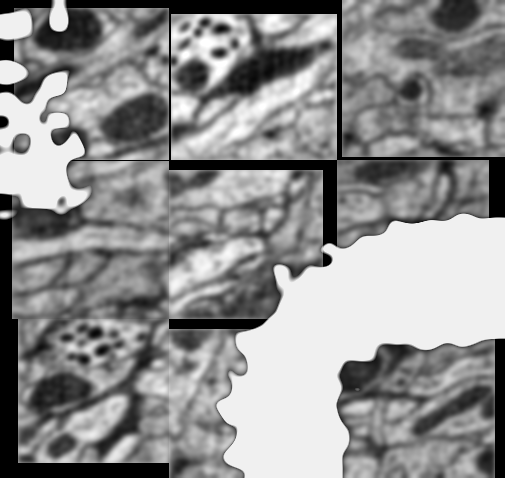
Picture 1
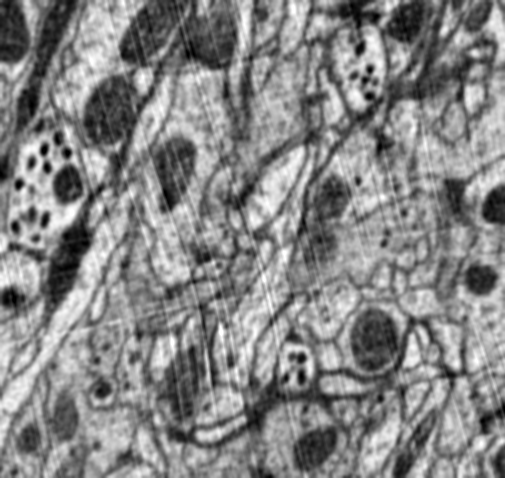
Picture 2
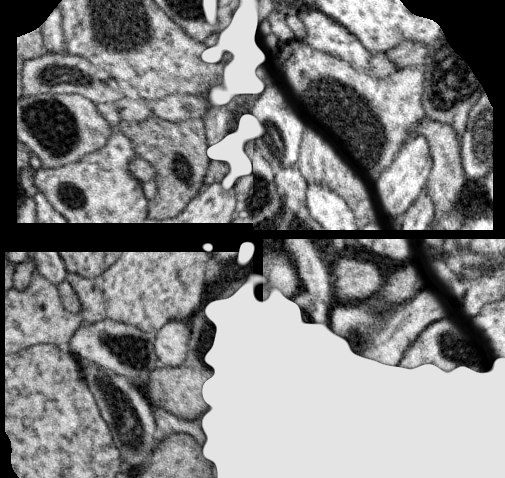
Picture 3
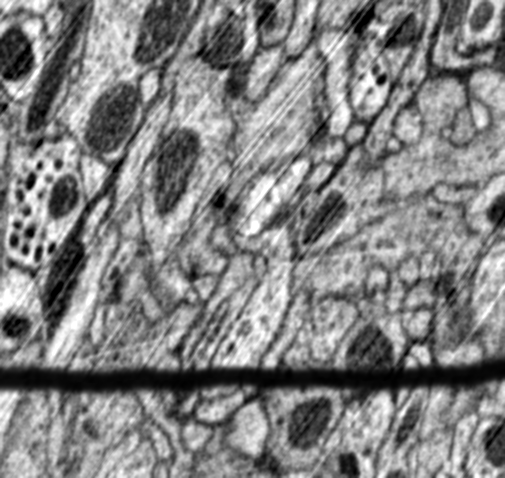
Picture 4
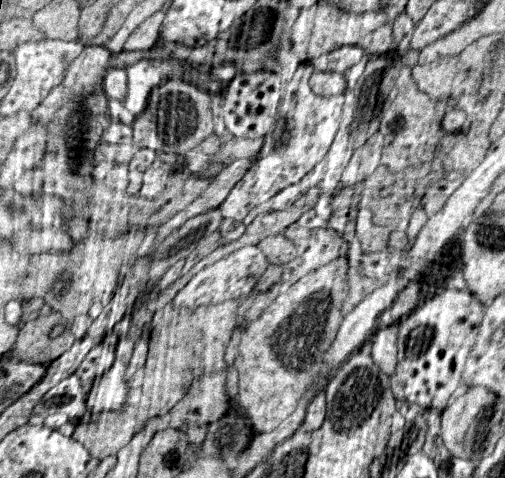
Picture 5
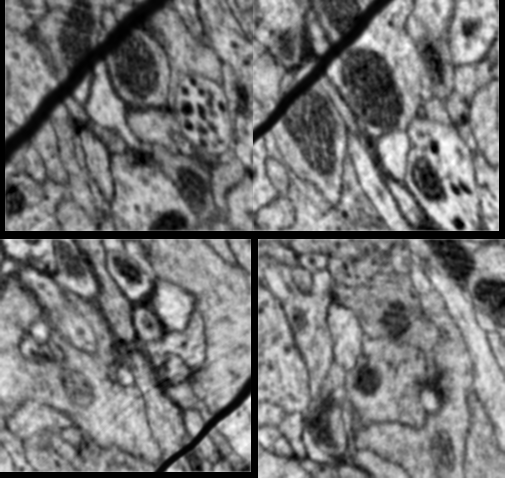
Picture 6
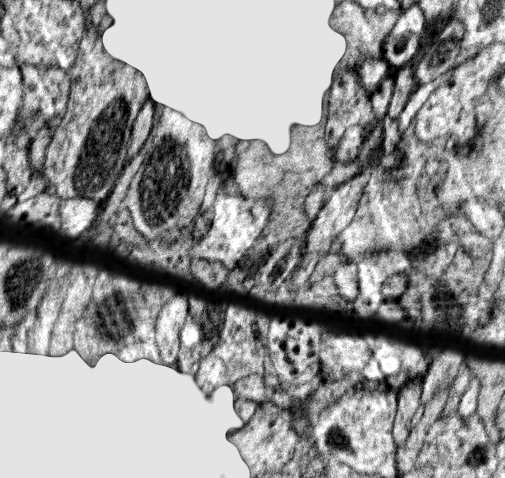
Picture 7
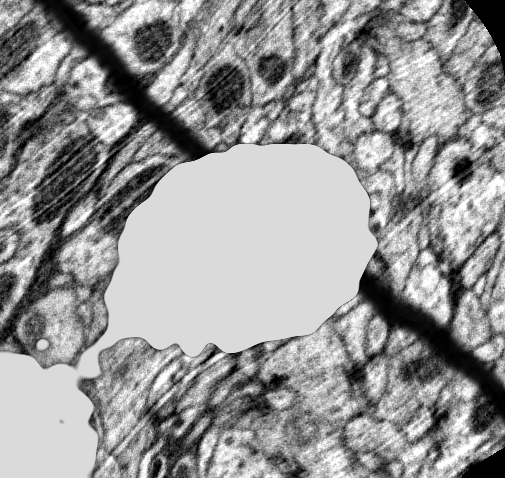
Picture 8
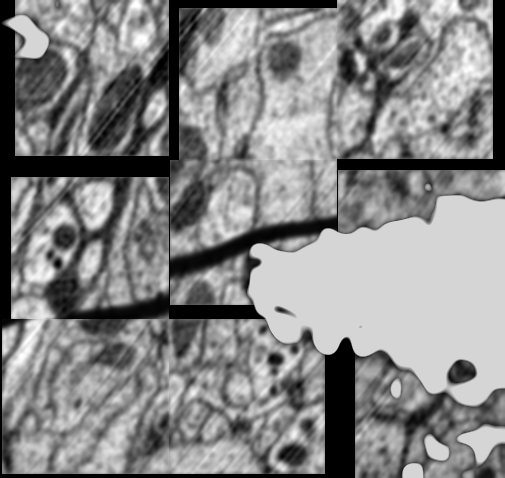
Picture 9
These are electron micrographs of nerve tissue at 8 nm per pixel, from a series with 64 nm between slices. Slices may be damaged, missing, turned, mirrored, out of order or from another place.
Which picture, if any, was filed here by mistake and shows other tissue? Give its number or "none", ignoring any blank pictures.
3

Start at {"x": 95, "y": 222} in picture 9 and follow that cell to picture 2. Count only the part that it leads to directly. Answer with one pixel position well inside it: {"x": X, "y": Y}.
{"x": 99, "y": 168}

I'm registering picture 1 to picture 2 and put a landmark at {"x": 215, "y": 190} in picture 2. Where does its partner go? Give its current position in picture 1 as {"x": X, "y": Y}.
{"x": 188, "y": 220}

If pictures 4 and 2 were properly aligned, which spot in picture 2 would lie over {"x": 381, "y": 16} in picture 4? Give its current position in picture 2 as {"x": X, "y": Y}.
{"x": 377, "y": 5}

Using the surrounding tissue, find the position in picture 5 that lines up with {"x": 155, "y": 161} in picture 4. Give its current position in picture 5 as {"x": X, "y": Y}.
{"x": 323, "y": 335}

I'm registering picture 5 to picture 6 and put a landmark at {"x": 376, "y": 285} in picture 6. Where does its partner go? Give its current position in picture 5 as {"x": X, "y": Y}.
{"x": 376, "y": 211}

